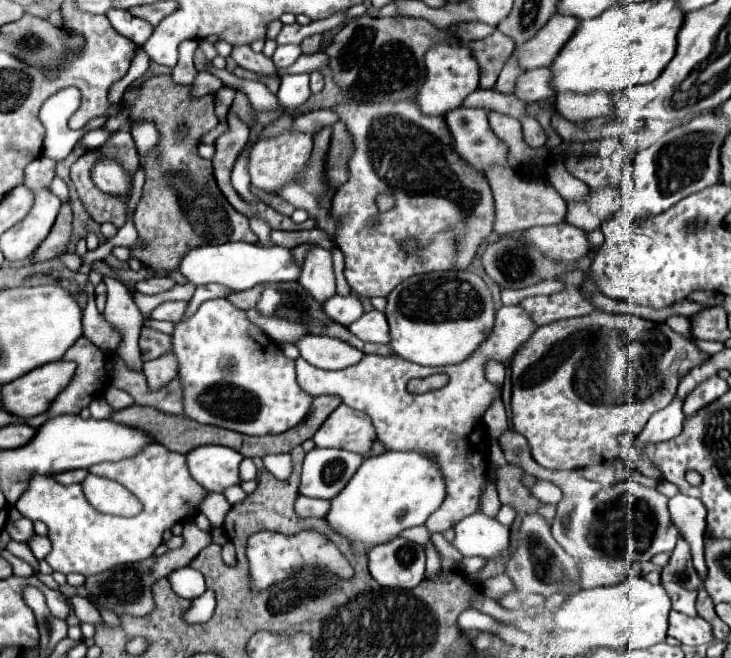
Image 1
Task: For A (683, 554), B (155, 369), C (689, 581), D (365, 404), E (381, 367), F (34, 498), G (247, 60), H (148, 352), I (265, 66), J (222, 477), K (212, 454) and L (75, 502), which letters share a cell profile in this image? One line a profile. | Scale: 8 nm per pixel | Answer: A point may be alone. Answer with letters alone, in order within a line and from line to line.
A C
B
D E
F L
G I
H
J K

